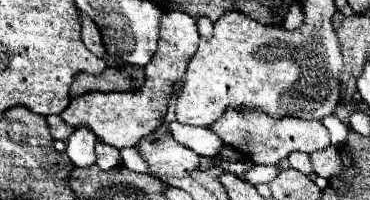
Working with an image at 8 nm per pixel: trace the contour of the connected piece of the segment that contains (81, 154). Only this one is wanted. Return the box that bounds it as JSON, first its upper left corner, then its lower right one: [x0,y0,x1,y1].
[65,127,97,167]

